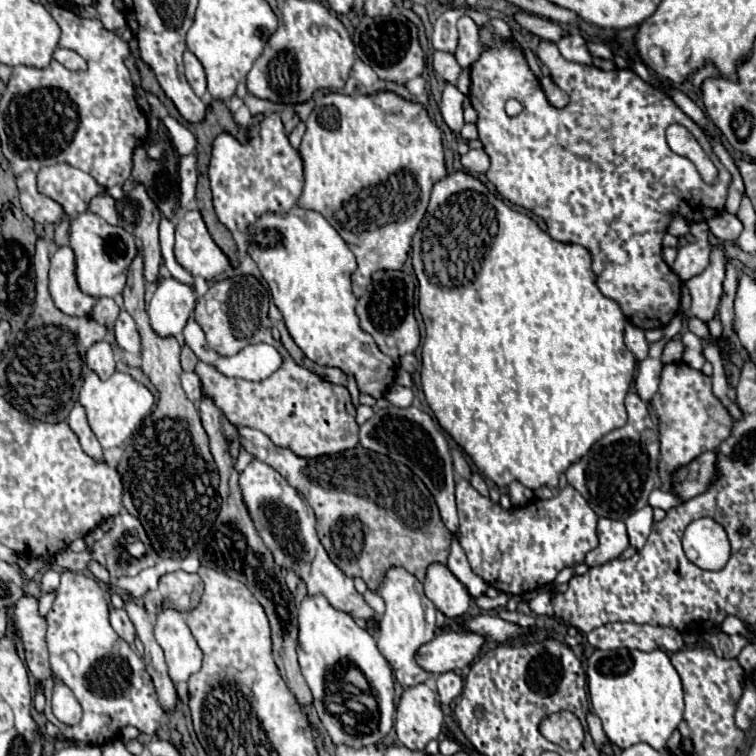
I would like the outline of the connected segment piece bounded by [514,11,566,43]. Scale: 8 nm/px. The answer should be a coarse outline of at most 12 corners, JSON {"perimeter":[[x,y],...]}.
{"perimeter":[[514,13],[516,23],[546,41],[558,41],[566,31],[546,17]]}

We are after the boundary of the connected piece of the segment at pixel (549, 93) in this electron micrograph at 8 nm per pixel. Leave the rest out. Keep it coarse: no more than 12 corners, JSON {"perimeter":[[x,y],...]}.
{"perimeter":[[542,77],[542,89],[554,107],[562,109],[570,103],[550,77]]}

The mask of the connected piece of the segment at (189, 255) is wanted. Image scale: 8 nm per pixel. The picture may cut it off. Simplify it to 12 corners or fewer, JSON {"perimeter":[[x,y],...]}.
{"perimeter":[[200,211],[178,221],[174,255],[206,281],[228,267]]}

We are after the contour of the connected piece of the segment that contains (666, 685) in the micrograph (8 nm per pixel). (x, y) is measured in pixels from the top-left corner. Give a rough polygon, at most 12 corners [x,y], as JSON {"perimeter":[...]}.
{"perimeter":[[598,649],[586,675],[610,743],[664,751],[684,715],[664,651]]}

